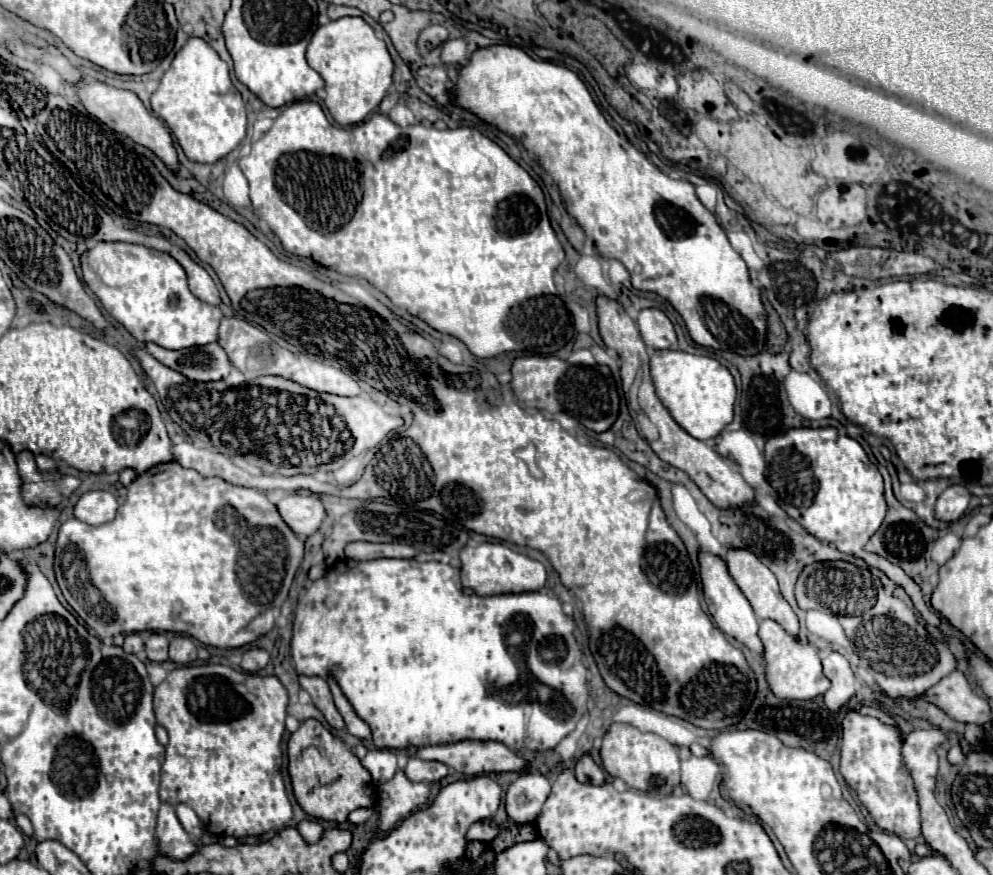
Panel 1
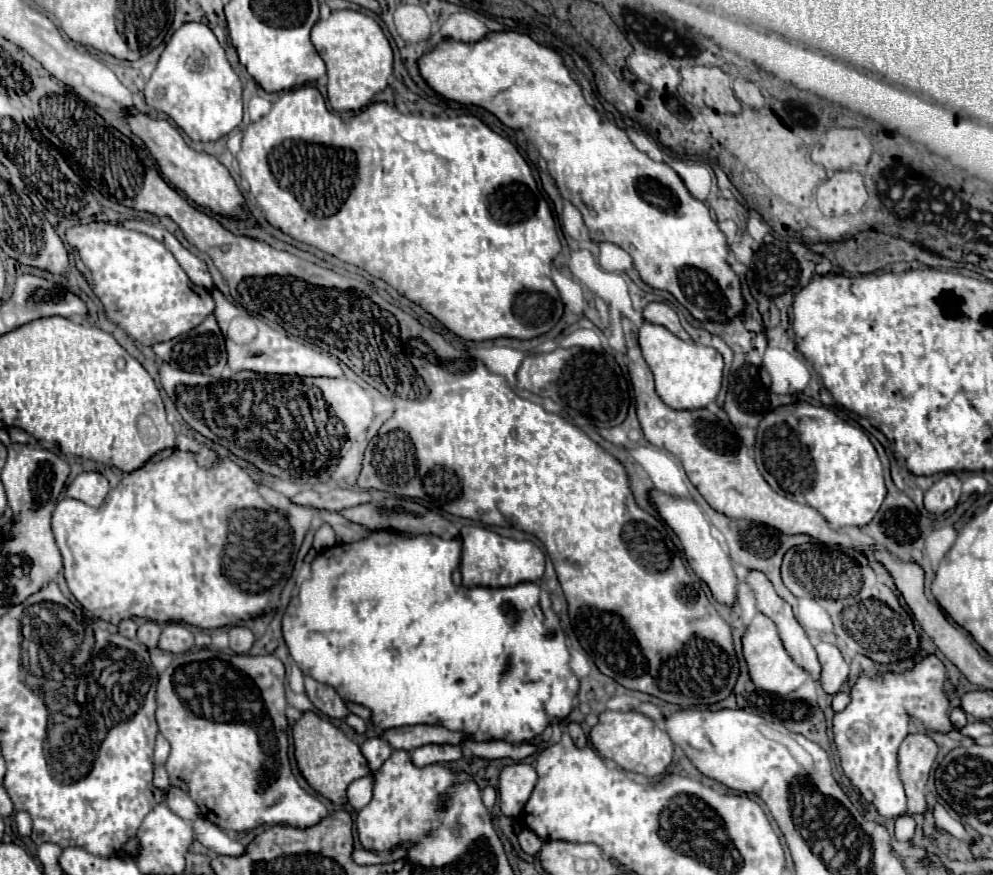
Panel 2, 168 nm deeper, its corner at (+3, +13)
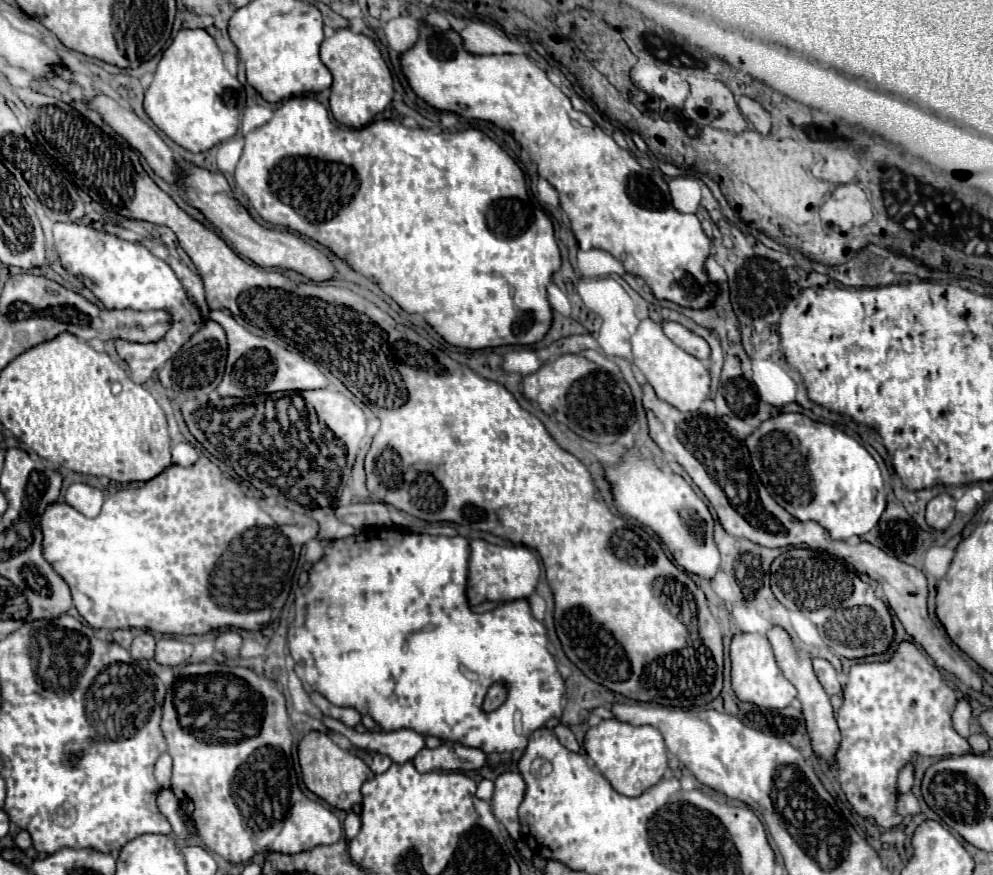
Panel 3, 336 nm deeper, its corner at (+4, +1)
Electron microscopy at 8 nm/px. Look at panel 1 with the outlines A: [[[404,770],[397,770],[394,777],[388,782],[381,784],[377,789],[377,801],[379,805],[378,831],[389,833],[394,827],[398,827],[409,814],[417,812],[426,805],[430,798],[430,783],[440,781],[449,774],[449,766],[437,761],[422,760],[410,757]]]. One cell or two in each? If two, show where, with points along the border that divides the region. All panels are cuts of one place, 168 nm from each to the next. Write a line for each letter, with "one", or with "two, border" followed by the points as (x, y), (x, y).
A: two, border (403, 770), (412, 781), (429, 783)

